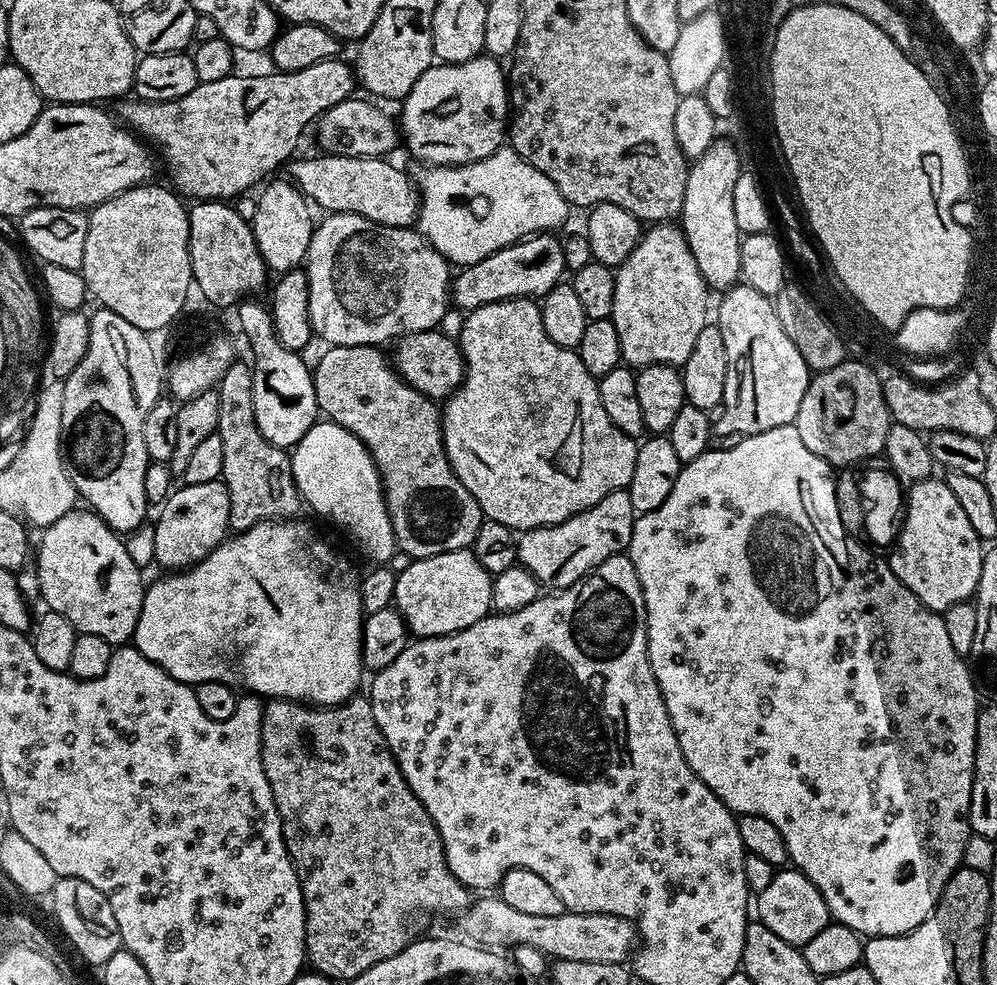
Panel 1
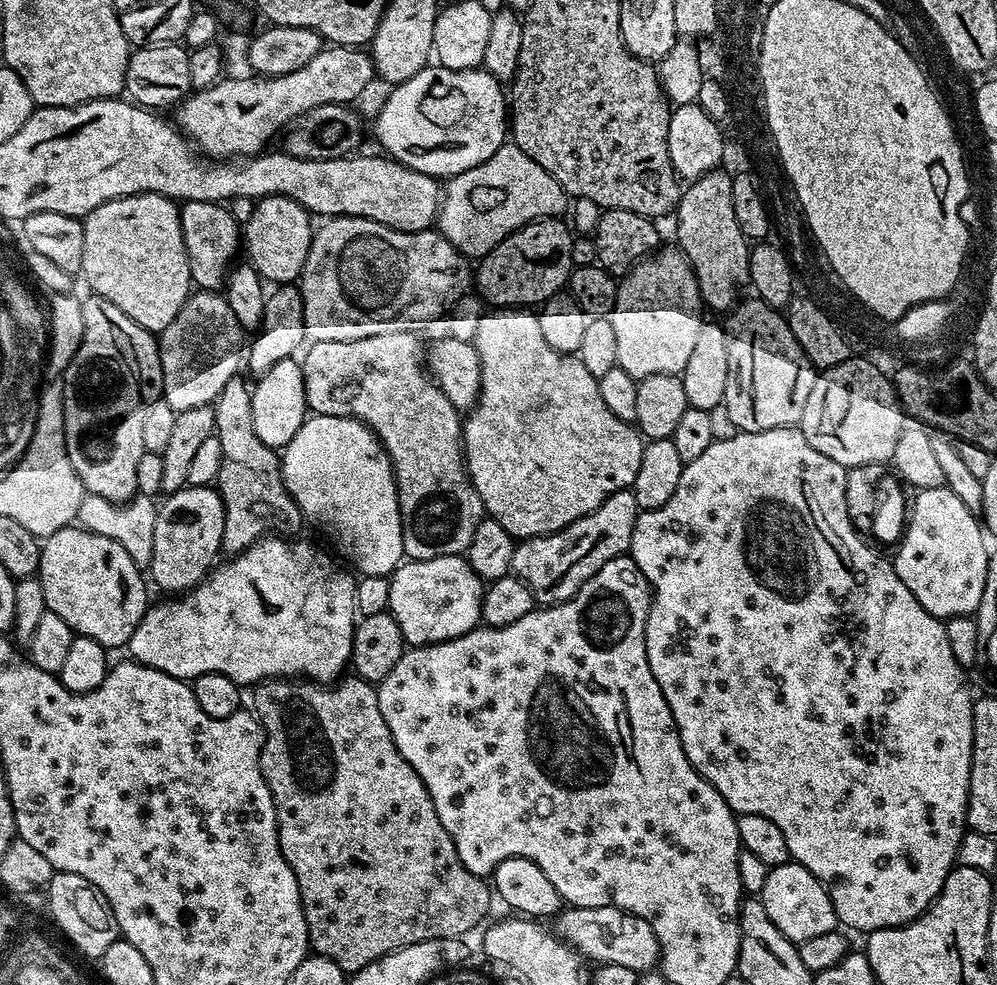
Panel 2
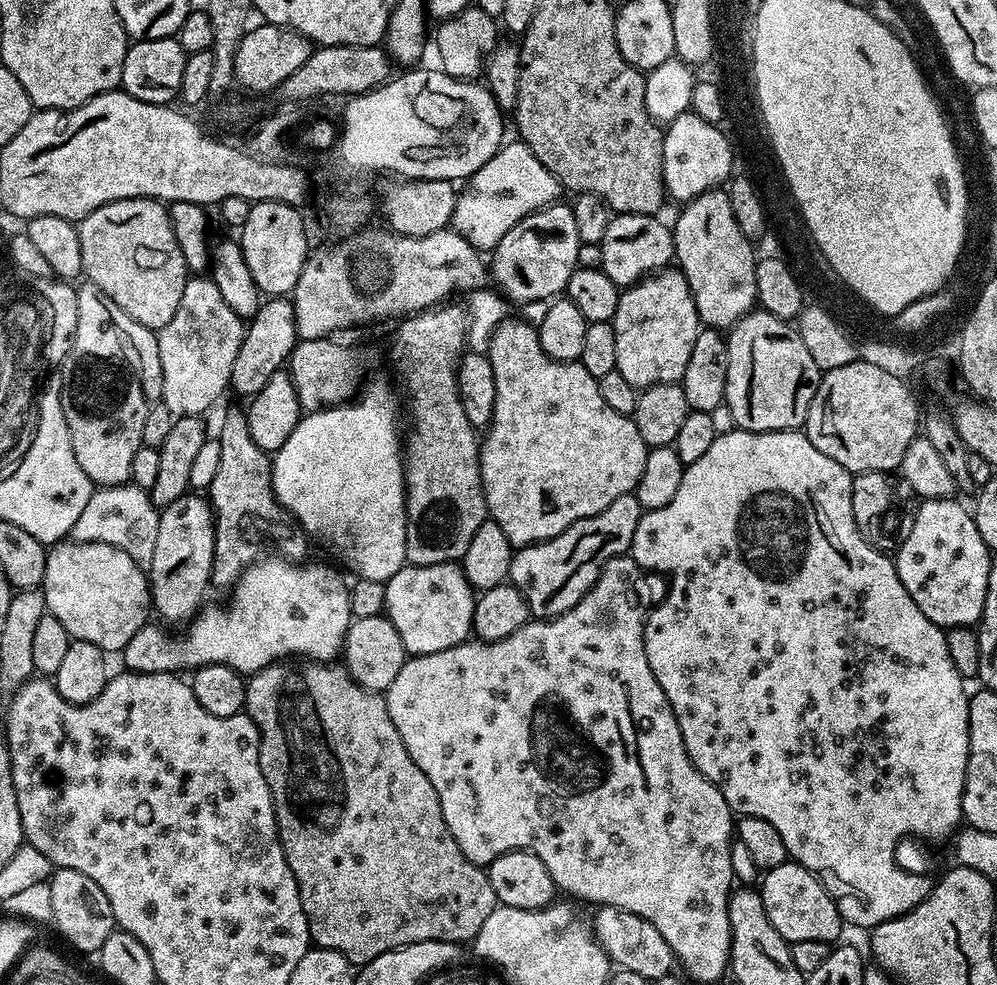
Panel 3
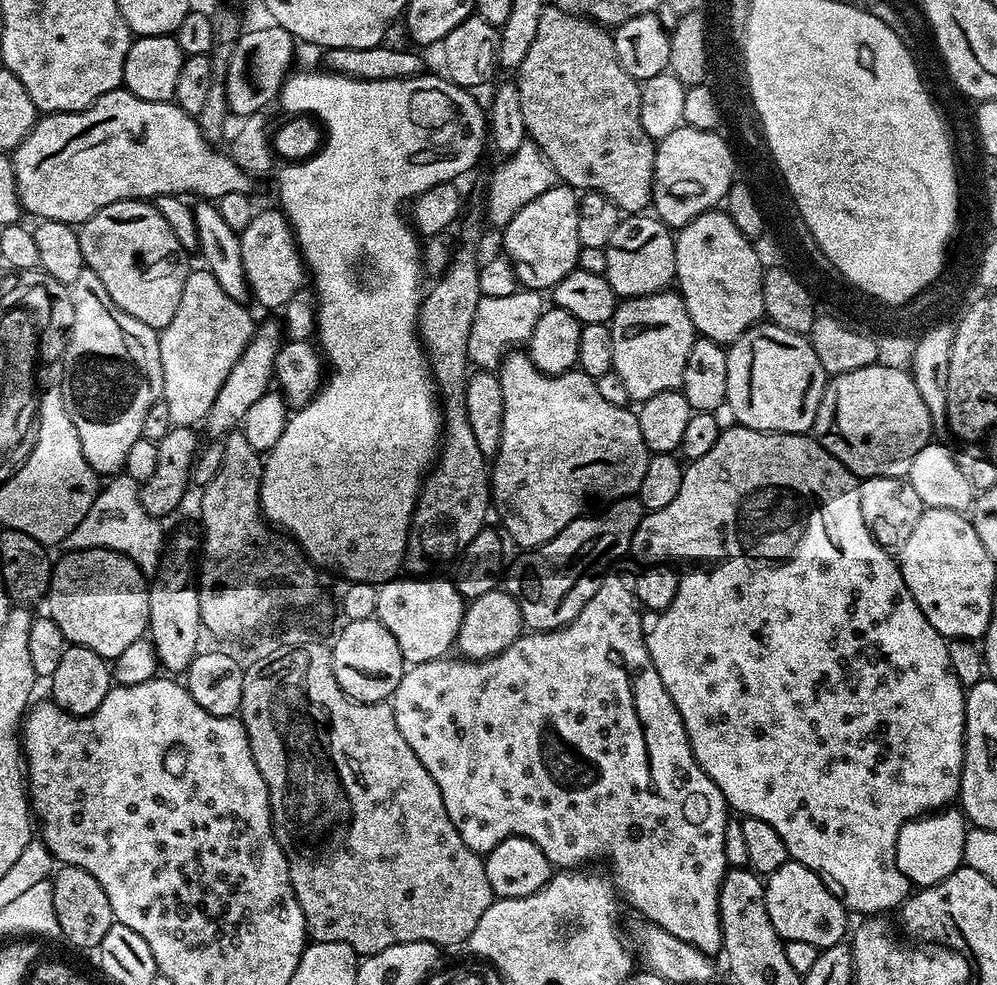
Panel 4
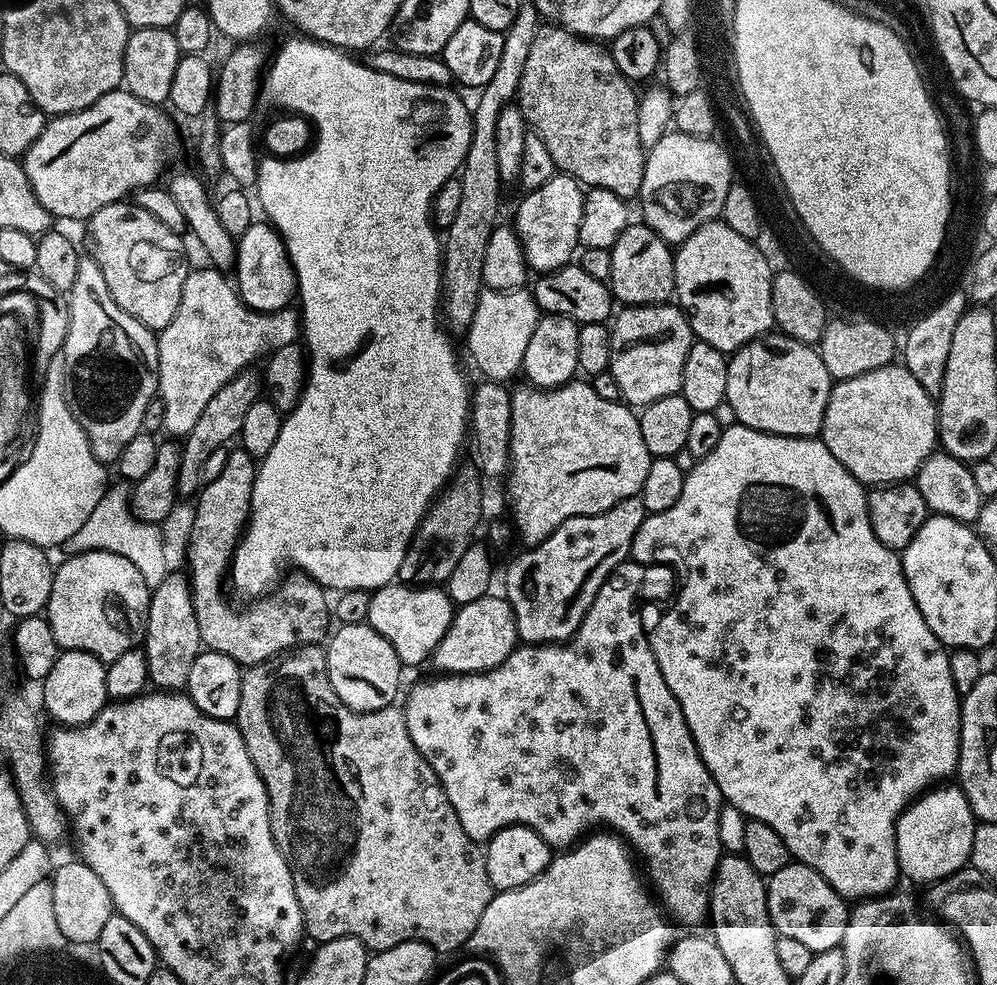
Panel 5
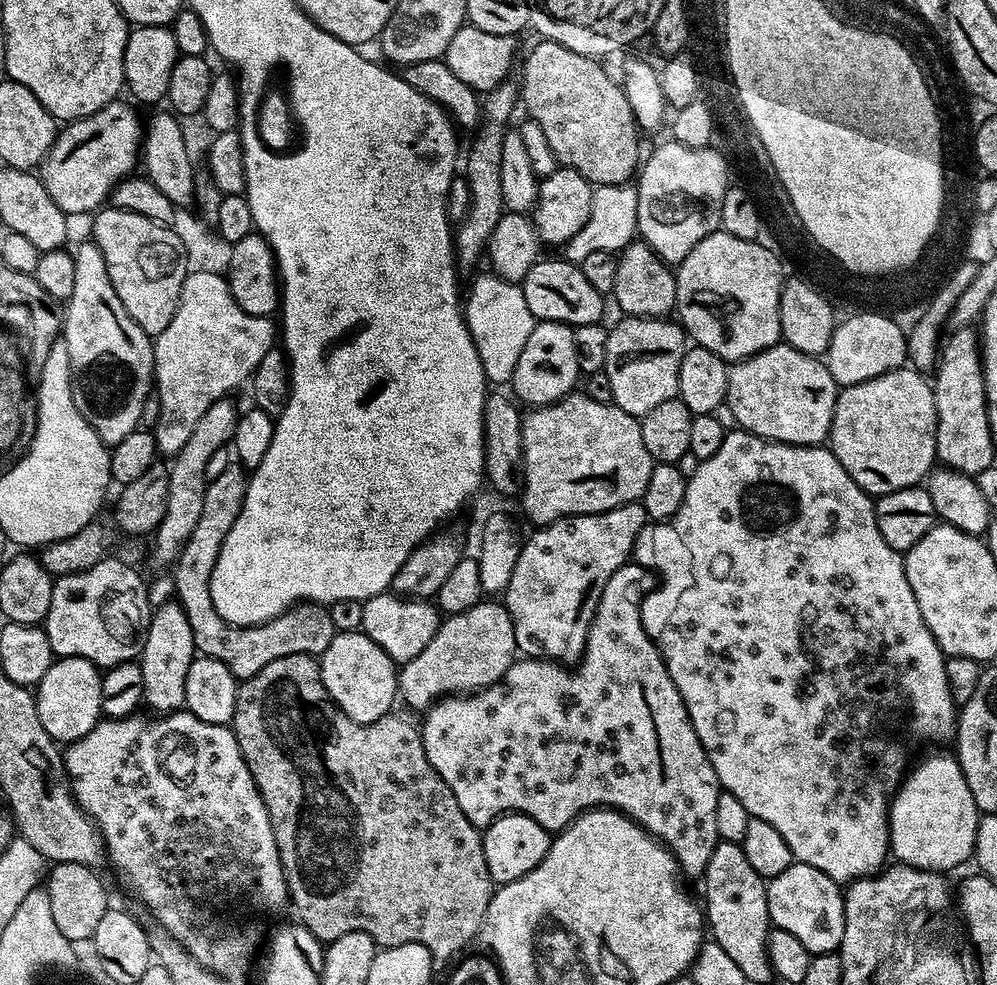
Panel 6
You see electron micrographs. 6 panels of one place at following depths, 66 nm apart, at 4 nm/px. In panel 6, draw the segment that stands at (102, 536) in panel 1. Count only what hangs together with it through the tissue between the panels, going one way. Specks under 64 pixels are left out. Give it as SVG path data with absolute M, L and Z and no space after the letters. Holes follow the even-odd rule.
M112 558L100 560L94 566L74 574L55 577L50 594L50 610L43 622L43 630L50 638L53 657L77 656L86 658L101 670L116 664L135 661L144 648L144 637L148 635L148 622L152 620L154 608L148 603L149 585L126 561L115 564Z

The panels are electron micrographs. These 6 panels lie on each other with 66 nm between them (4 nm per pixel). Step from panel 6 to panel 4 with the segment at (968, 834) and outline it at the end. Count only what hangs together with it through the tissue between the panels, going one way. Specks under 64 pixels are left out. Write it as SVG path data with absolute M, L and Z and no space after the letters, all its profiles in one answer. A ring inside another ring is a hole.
M949 806L943 810L919 816L916 820L908 820L898 830L896 839L896 865L907 878L909 885L917 889L929 888L932 884L942 882L942 878L950 878L954 870L964 864L964 847L969 825L959 807Z

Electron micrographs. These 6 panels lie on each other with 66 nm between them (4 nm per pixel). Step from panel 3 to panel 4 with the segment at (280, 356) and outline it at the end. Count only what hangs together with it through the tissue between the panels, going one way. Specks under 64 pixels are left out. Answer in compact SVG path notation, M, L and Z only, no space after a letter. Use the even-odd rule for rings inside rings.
M279 319L264 320L255 325L252 341L238 354L238 362L234 362L230 374L226 374L226 382L218 390L218 398L214 398L214 406L210 406L206 417L209 437L224 438L228 431L231 433L243 421L244 415L258 398L270 392L276 374L276 359L282 343L282 324Z

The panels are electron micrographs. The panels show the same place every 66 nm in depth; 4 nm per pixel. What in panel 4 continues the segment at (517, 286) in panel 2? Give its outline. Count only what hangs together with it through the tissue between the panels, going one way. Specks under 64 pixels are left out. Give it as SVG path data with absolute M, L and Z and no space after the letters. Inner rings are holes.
M558 182L550 190L538 194L534 202L526 202L510 222L503 225L504 252L517 285L528 290L551 290L566 274L577 269L581 245L577 189Z

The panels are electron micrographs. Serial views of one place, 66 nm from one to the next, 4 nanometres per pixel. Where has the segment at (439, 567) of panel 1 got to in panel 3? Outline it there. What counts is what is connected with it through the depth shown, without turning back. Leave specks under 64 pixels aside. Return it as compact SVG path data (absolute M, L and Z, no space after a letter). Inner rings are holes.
M459 563L434 566L408 564L387 580L384 589L384 612L394 630L398 630L408 656L438 654L438 650L450 650L450 646L458 646L473 635L472 619L477 593L464 577Z

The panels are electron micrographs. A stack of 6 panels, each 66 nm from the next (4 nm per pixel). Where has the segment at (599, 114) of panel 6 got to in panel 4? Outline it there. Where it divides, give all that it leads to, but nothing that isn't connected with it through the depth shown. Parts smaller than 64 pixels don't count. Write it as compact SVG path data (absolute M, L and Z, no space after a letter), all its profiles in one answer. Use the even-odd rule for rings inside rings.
M545 7L542 18L538 18L538 34L534 34L534 43L530 45L530 50L526 50L526 58L522 58L515 76L514 83L522 102L522 122L526 122L526 130L528 131L527 139L540 147L542 154L550 162L552 169L556 171L557 181L567 184L570 188L604 195L605 198L619 208L621 213L643 213L652 202L652 179L654 178L656 144L648 136L646 130L642 128L642 121L639 117L641 85L630 74L626 74L626 70L622 70L614 50L612 32L607 27L597 24L596 21L589 20L567 8Z

